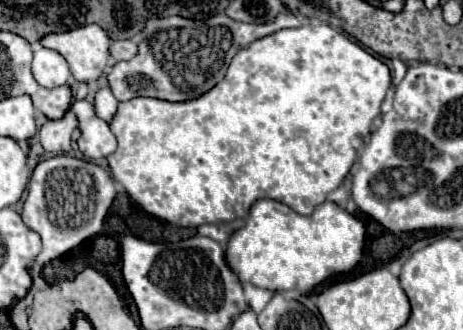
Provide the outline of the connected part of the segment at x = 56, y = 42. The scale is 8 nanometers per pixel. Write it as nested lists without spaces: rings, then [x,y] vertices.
[[[83,25],[73,31],[51,33],[41,39],[41,45],[61,53],[79,83],[91,83],[107,67],[111,39],[99,25]]]

